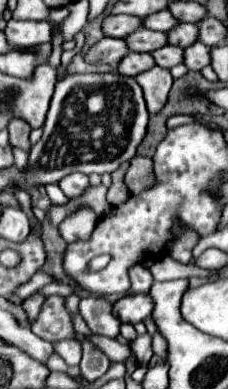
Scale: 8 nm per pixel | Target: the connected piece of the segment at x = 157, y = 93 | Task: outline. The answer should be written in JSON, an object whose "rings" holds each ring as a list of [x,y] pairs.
{"rings":[[[152,67],[152,69],[136,75],[136,81],[144,91],[148,113],[150,115],[158,113],[162,109],[162,105],[166,103],[168,91],[170,91],[172,81],[174,81],[170,71],[162,69],[162,67]]]}

